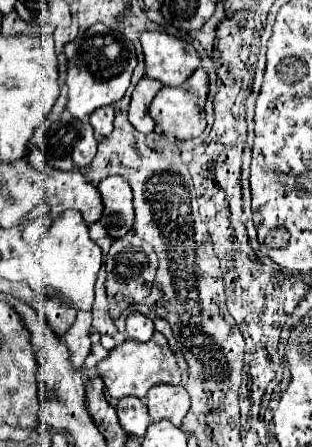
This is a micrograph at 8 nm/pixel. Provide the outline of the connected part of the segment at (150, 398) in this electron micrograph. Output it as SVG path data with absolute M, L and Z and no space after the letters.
M168 383L154 385L148 391L144 401L146 401L150 417L154 421L170 419L176 427L180 427L182 419L188 413L188 407L190 407L190 397L188 397L186 389L182 385L168 385Z

